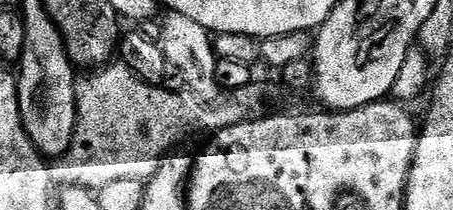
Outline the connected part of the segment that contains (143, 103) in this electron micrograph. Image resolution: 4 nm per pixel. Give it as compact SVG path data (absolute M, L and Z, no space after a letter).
M122 63L113 64L106 64L90 72L93 73L90 77L82 76L77 82L77 126L73 132L73 142L64 157L60 158L58 165L61 166L58 169L56 166L55 169L61 185L78 185L96 191L107 183L112 183L114 179L145 181L153 177L161 160L176 146L173 144L184 135L185 129L189 133L214 133L239 123L257 121L268 112L269 89L260 81L222 92L216 100L205 102L188 91L176 93L170 89L162 89L160 85L149 85Z

